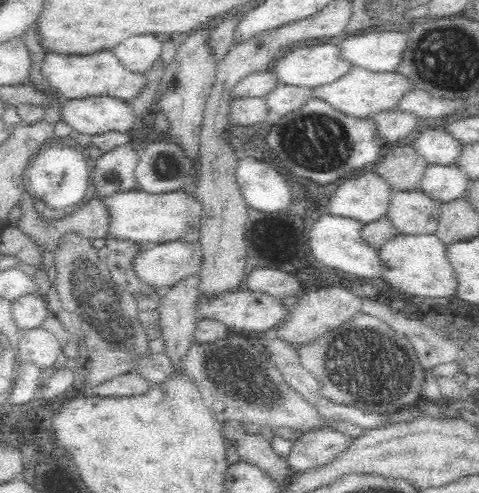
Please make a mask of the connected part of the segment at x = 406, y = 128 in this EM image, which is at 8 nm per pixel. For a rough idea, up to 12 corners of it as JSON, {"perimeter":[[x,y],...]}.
{"perimeter":[[396,108],[370,120],[384,144],[407,142],[421,128],[414,114]]}

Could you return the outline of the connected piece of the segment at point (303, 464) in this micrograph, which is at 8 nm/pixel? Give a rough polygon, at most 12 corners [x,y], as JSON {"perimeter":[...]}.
{"perimeter":[[334,426],[295,436],[289,467],[324,466],[353,440]]}

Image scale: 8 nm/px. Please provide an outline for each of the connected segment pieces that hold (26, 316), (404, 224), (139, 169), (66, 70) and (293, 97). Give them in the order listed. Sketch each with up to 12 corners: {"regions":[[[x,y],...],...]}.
{"regions":[[[40,291],[18,296],[11,314],[21,330],[39,327],[51,314]],[[392,190],[384,218],[402,234],[434,234],[438,203]],[[170,140],[140,144],[137,189],[163,194],[199,179]],[[112,50],[45,51],[41,74],[68,100],[131,103],[145,75]],[[278,84],[264,94],[275,119],[299,110],[310,89]]]}

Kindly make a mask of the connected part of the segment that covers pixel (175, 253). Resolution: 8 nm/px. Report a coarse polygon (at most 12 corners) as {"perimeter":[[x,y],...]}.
{"perimeter":[[175,240],[139,250],[140,281],[165,289],[199,274],[200,243]]}

